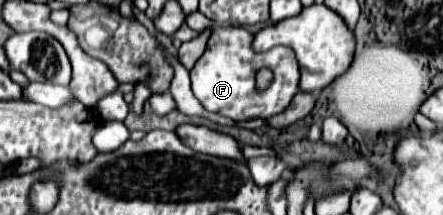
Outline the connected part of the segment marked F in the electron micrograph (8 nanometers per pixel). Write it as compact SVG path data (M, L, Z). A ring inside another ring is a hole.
M216 24L208 38L206 52L198 58L190 70L192 92L208 112L216 112L230 120L252 120L252 118L270 118L282 112L294 94L298 92L298 62L292 50L276 46L266 54L254 54L252 50L254 36L240 26L222 26ZM266 66L274 72L274 80L268 88L260 90L256 86L256 72Z

